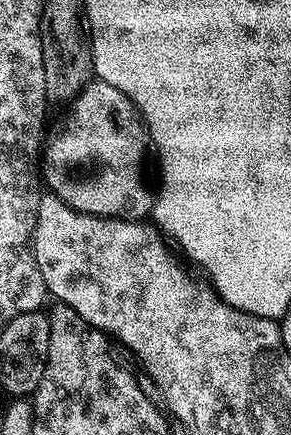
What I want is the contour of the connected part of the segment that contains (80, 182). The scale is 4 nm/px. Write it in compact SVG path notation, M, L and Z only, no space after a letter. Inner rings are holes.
M93 80L70 110L67 127L56 136L43 158L41 178L46 189L74 210L87 214L146 219L153 210L152 191L143 187L143 149L148 149L149 135L133 100L125 92Z

